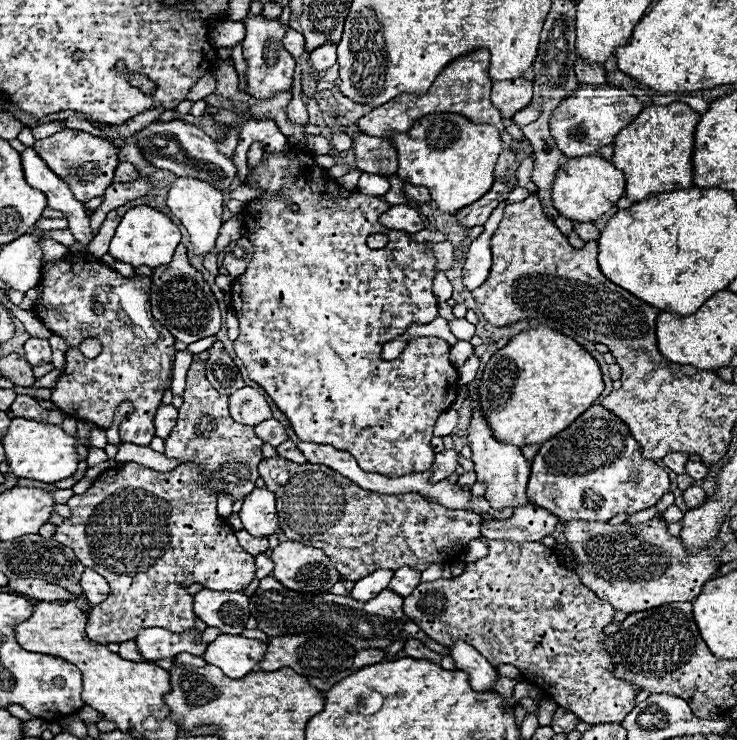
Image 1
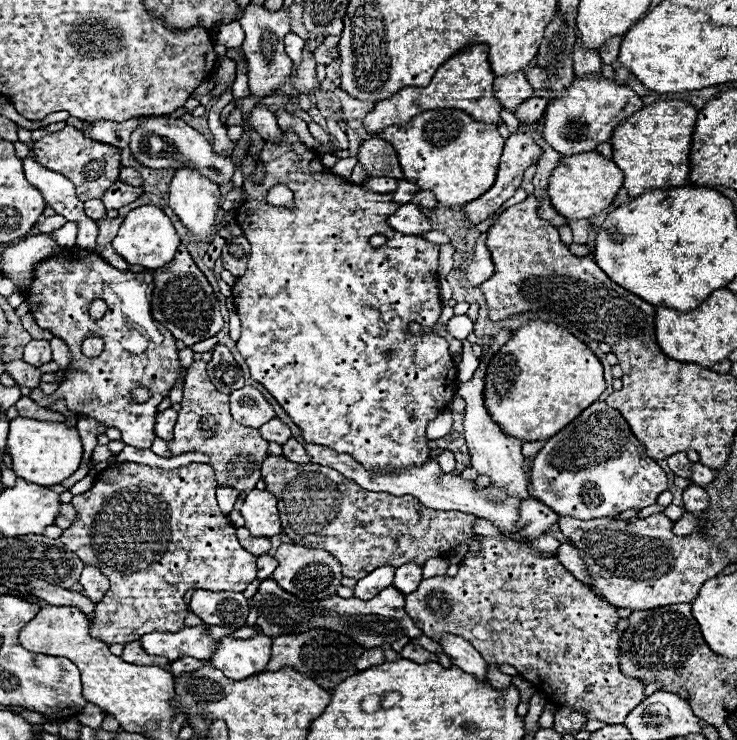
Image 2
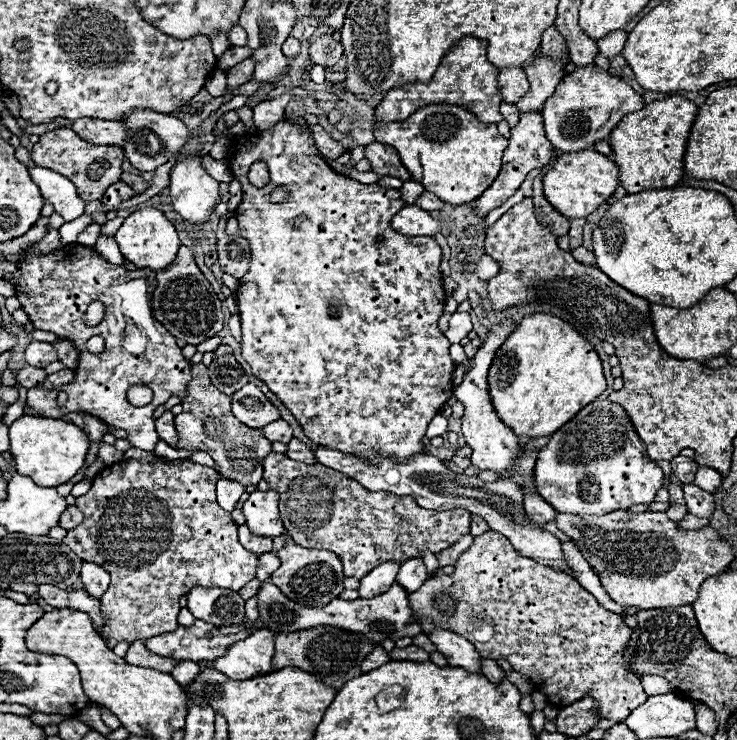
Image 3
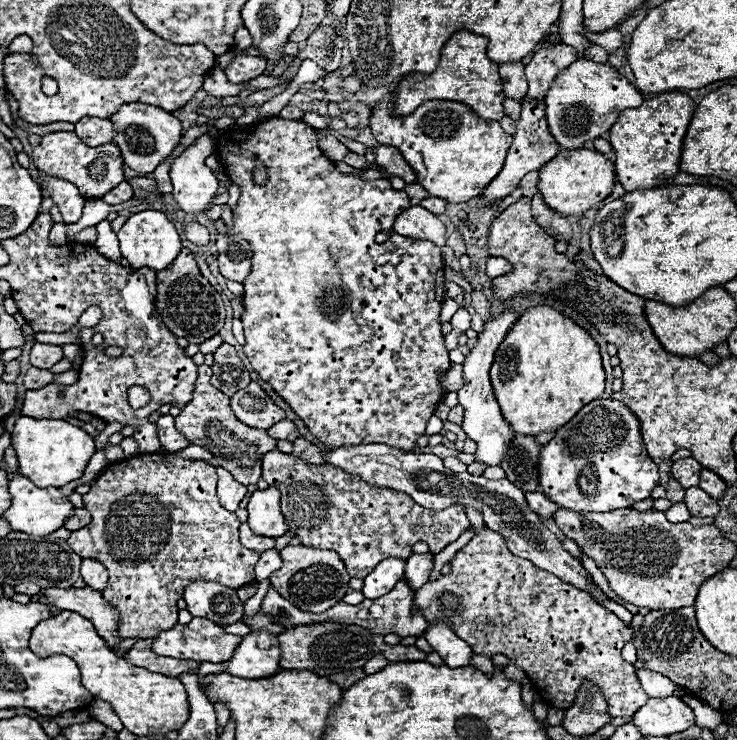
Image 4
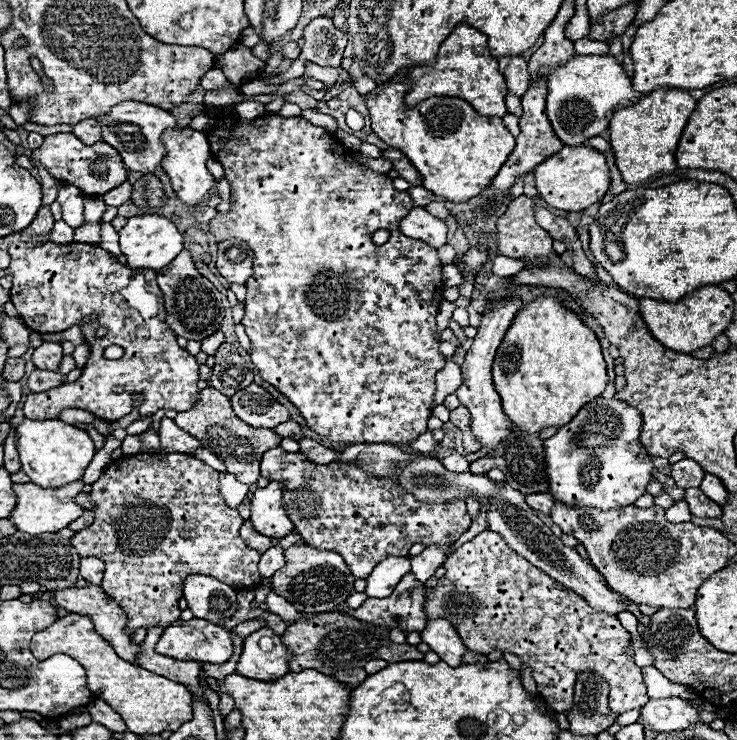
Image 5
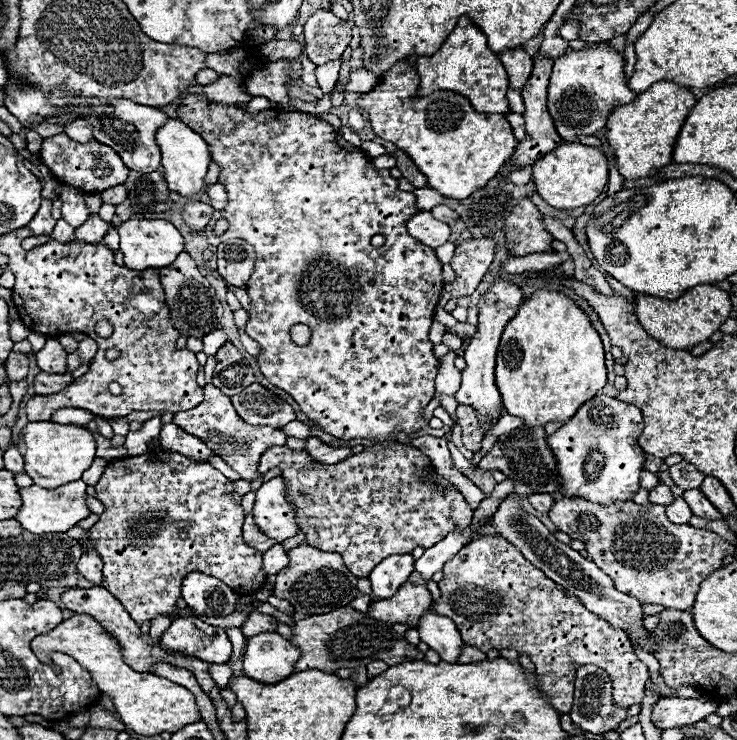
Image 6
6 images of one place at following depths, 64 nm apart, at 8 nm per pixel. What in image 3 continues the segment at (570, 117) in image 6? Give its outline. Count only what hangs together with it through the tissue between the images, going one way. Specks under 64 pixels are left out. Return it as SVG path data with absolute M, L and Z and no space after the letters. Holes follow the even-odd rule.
M600 66L570 68L568 74L564 74L564 78L558 82L554 94L544 102L544 130L556 150L578 152L596 144L602 138L606 140L624 114L636 112L642 106L644 98L622 78L614 78L608 70Z

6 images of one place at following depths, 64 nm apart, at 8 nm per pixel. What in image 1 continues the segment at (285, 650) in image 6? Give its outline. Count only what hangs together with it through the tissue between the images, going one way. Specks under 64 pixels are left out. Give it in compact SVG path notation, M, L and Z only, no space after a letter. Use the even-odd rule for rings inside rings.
M220 634L206 650L204 660L218 666L228 678L244 678L250 672L260 670L260 662L266 654L268 642L250 640L232 634Z

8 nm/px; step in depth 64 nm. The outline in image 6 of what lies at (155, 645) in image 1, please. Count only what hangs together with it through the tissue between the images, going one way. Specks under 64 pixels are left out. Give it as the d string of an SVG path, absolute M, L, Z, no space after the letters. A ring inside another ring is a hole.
M196 616L174 618L160 638L162 648L200 658L210 664L226 664L232 656L232 644L222 628L210 626Z

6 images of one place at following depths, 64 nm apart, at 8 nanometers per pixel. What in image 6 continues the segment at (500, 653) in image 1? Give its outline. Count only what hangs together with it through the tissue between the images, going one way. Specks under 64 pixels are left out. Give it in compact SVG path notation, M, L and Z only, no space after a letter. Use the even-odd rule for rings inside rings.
M474 540L444 566L442 574L438 582L442 598L432 604L432 610L456 622L458 630L462 630L464 644L472 644L482 652L490 648L512 648L530 654L540 678L540 690L546 692L558 712L568 714L572 710L574 672L584 664L594 664L608 672L618 706L628 708L642 702L648 668L638 660L624 632L592 616L576 596L548 580L508 540Z

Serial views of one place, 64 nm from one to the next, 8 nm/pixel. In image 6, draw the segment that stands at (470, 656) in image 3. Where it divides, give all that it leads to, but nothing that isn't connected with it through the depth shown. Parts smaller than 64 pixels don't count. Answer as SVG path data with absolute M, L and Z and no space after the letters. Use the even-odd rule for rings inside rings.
M426 610L418 624L420 640L440 654L444 662L456 662L462 648L462 638L456 624L448 616L440 616L434 610Z

